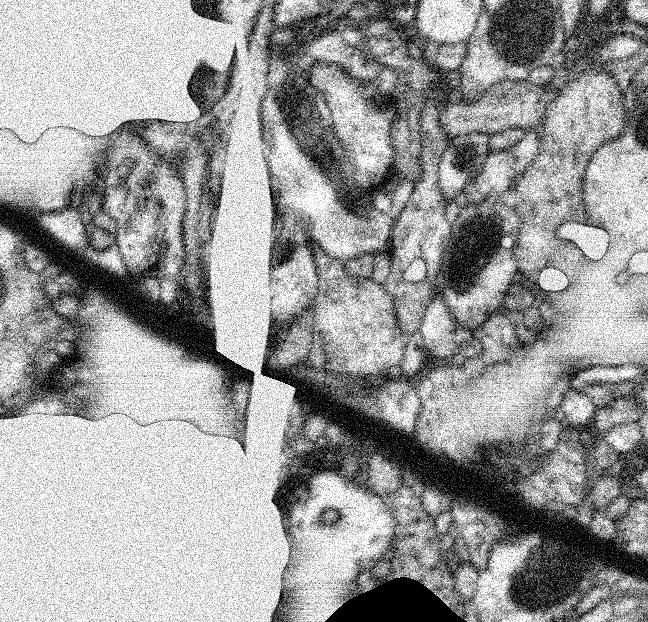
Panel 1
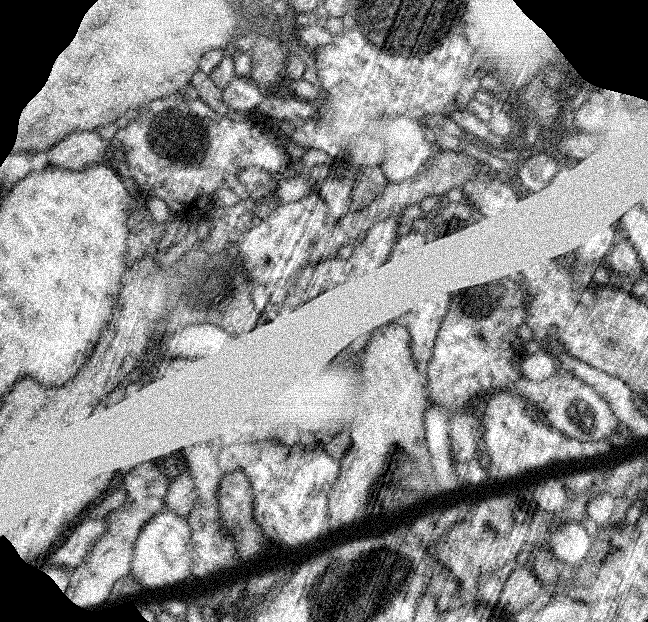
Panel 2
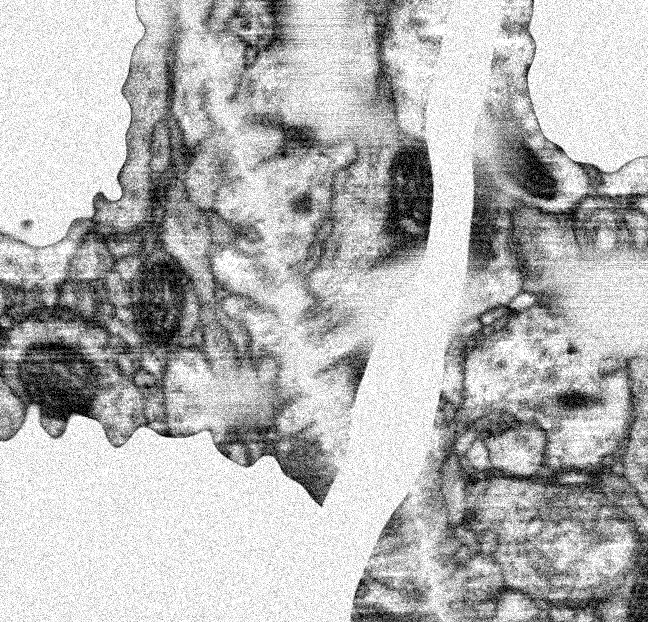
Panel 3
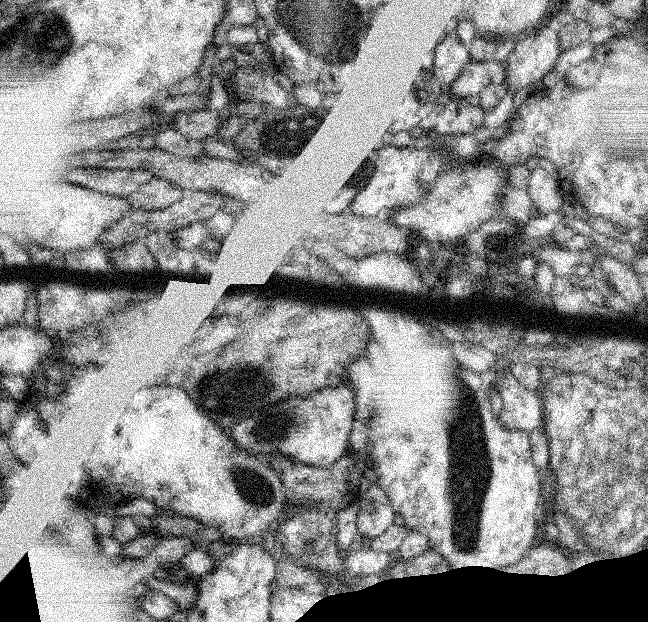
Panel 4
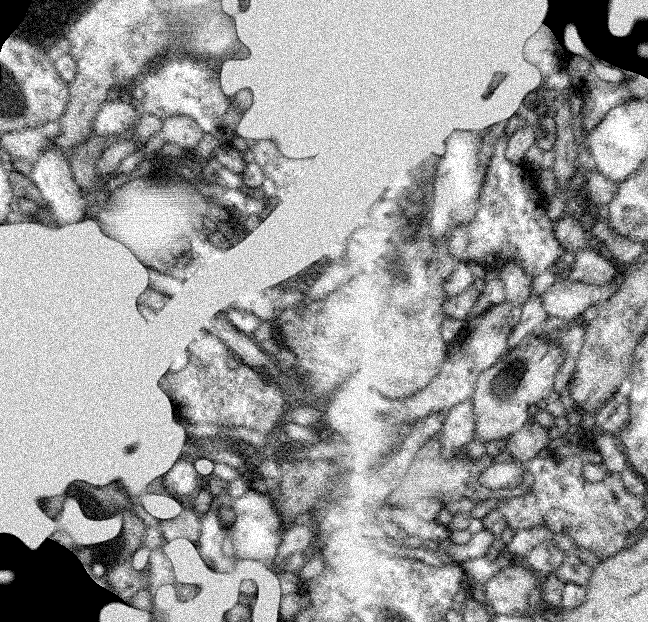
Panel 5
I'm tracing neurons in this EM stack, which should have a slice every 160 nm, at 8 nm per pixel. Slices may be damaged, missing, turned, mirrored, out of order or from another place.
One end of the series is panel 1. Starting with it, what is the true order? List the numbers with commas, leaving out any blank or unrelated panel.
1, 5, 2, 3, 4

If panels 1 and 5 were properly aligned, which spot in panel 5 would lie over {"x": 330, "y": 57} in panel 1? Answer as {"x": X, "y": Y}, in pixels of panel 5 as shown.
{"x": 522, "y": 124}

